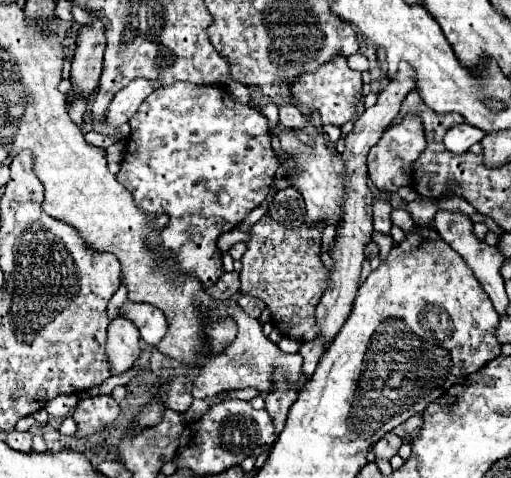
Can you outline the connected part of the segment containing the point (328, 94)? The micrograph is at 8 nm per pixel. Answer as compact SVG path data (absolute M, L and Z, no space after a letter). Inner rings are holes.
M333 56L329 62L325 62L325 66L319 66L313 74L301 74L301 78L293 82L291 92L297 104L301 104L299 110L303 114L309 114L311 110L319 110L323 124L343 126L345 122L357 118L353 106L361 94L361 72L351 70L347 66L347 58Z

